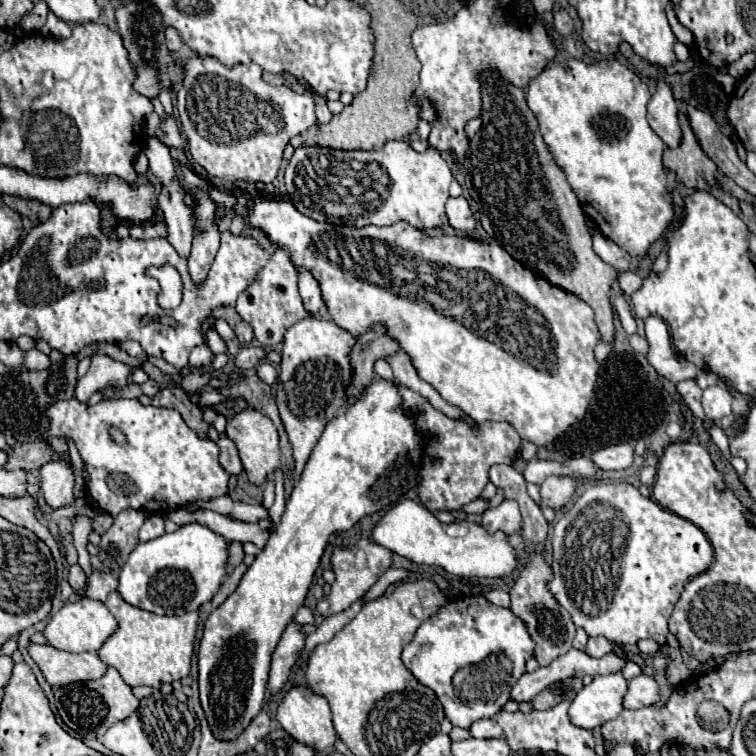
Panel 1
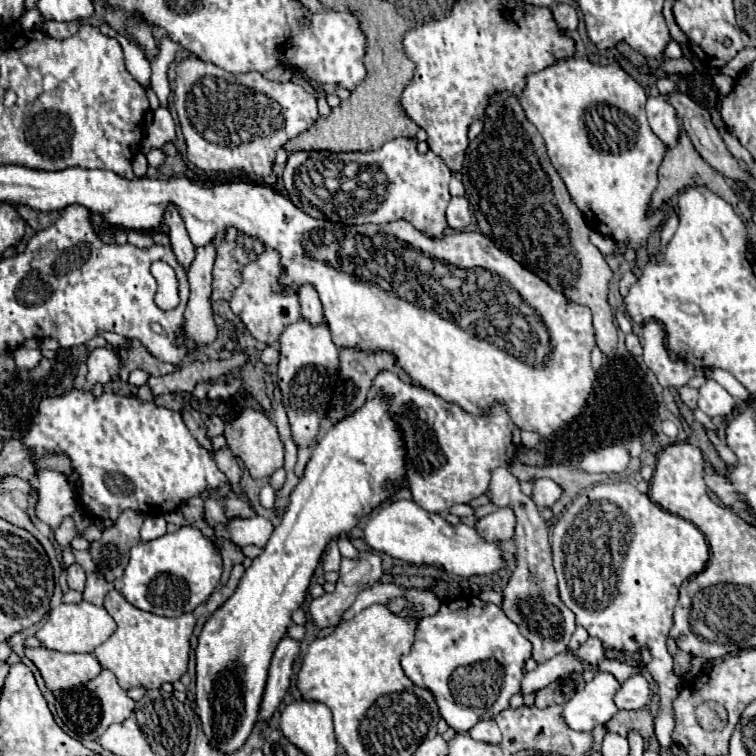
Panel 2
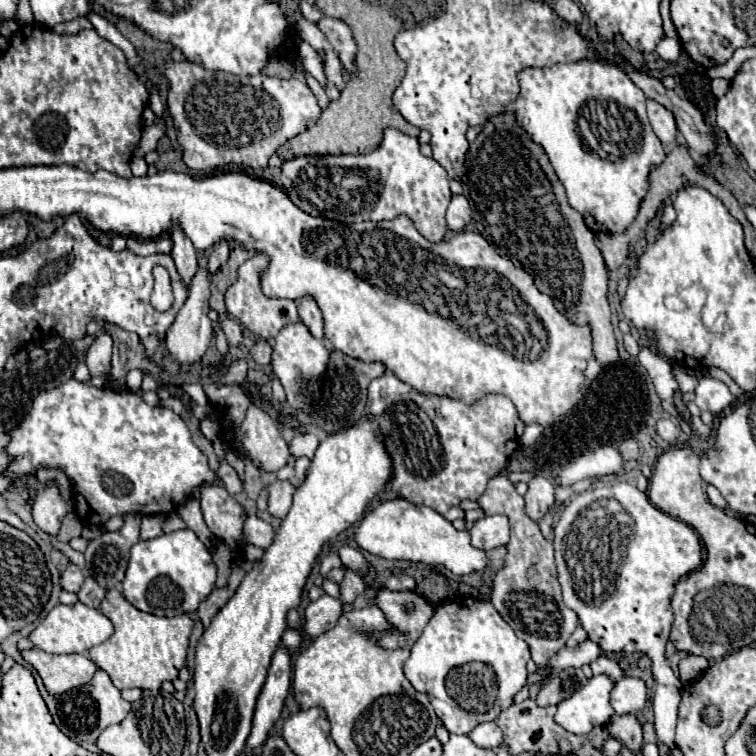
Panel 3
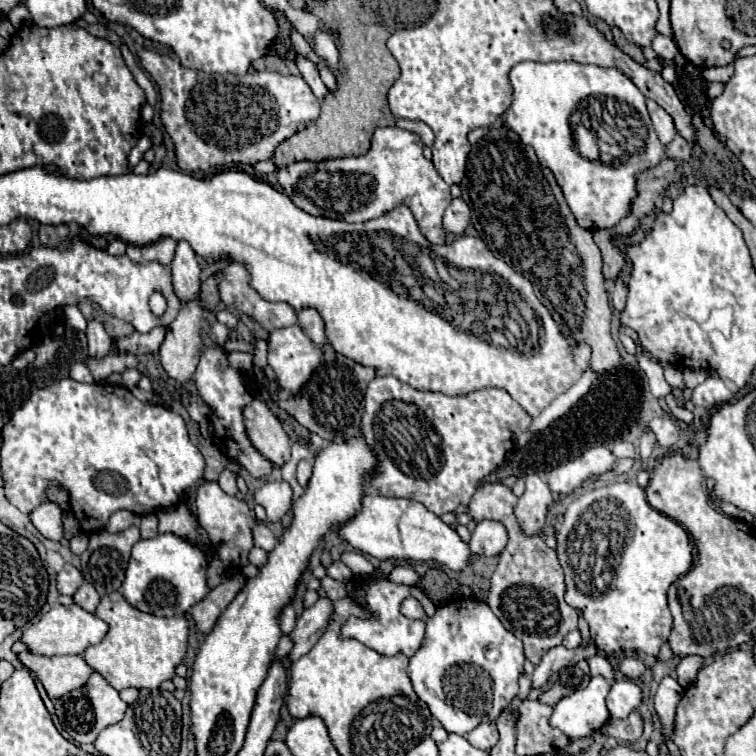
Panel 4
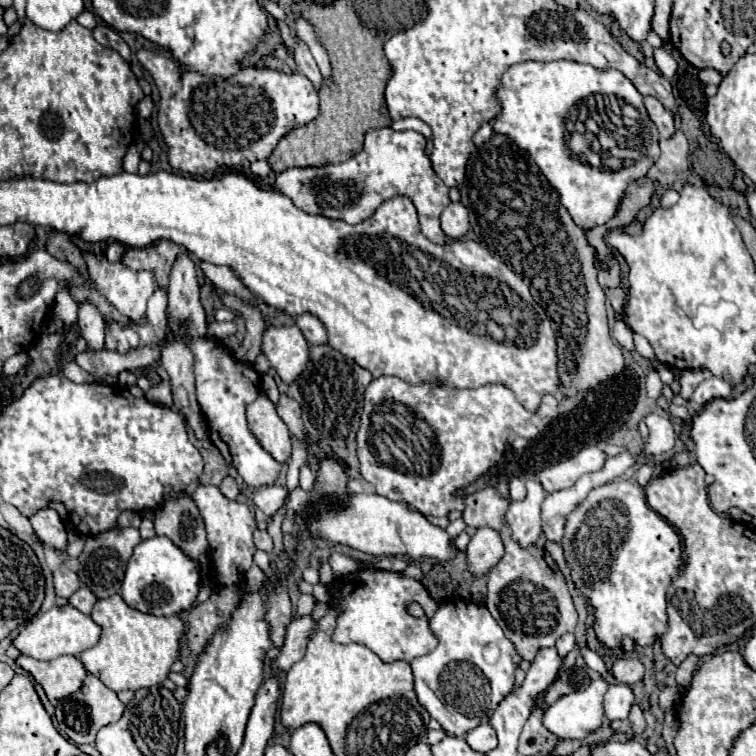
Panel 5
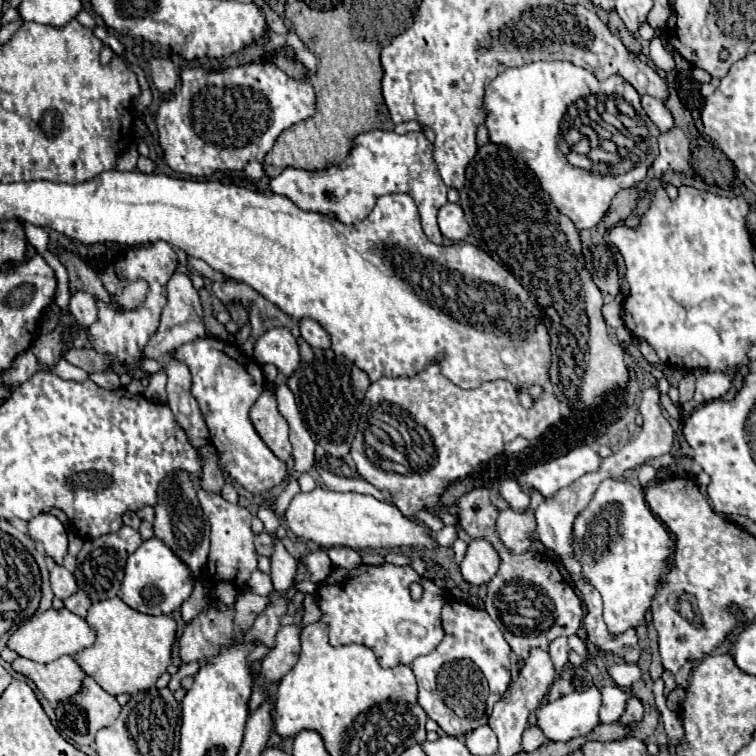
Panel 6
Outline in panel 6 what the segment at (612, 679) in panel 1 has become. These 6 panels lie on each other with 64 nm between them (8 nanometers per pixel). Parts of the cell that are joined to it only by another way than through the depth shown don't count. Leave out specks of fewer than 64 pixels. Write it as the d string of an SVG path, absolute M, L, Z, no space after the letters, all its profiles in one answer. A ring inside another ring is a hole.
M590 686L584 692L572 692L556 702L544 704L536 714L536 724L548 740L572 740L586 736L600 724L600 704L600 688Z

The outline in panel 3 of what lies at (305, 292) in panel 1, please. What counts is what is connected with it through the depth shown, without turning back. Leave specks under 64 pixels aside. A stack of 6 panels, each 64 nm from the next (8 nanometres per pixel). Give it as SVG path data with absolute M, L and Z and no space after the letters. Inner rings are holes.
M302 296L296 304L298 304L300 320L310 328L310 332L314 336L322 338L322 334L324 334L324 320L322 320L322 312L320 312L316 300L312 300L312 296Z

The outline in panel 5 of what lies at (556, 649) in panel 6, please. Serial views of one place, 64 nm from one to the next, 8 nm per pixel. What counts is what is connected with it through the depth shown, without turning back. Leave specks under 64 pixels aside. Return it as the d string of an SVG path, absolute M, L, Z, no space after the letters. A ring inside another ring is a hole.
M564 634L564 636L556 642L556 648L558 648L560 656L566 656L574 646L576 646L576 638L574 638L574 634Z

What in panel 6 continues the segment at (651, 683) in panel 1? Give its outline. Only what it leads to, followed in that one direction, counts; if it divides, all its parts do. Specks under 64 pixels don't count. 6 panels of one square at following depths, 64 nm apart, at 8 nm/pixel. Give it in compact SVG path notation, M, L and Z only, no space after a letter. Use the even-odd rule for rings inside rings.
M608 686L602 690L602 708L600 708L600 722L610 724L610 722L618 722L620 716L624 714L626 702L628 702L630 694L624 692L618 686Z

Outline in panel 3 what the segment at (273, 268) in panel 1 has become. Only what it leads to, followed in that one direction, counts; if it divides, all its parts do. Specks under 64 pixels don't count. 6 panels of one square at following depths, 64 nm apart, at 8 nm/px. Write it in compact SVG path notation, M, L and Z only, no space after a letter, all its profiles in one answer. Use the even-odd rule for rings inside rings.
M256 254L254 258L246 260L238 268L238 280L226 290L226 306L228 306L230 316L236 318L240 324L244 324L252 334L264 340L274 340L286 324L298 322L298 310L296 310L294 300L280 300L280 298L264 296L260 288L260 276L264 274L264 268L268 268L268 256L264 254Z

